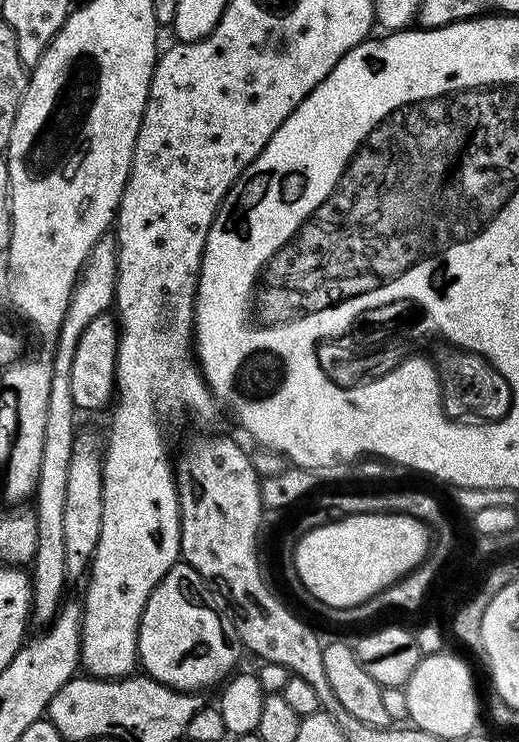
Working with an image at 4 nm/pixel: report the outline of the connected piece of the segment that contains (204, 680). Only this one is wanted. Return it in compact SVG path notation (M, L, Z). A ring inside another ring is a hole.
M178 562L160 579L160 584L150 594L140 615L136 647L139 667L158 682L176 688L179 692L199 693L200 688L208 688L216 683L219 685L233 671L231 668L235 666L240 652L242 653L240 638L234 631L233 617L224 613L224 608L216 601L212 588L213 585L203 580L198 570L186 563Z

